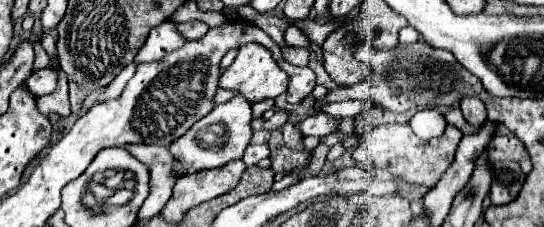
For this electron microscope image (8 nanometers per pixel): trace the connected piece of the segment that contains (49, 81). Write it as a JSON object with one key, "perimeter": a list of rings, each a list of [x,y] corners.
{"perimeter":[[[50,68],[34,70],[32,76],[26,80],[26,86],[34,96],[50,94],[56,88],[56,72],[52,72]]]}

